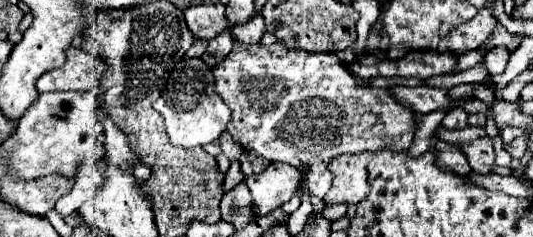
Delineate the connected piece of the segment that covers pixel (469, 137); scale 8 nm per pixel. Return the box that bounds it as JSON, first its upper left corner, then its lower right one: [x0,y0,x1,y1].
[434,125,494,173]

